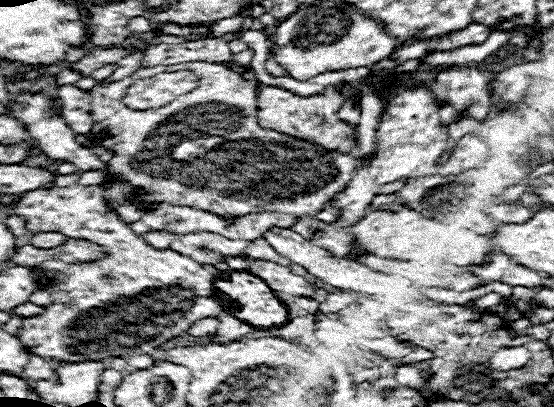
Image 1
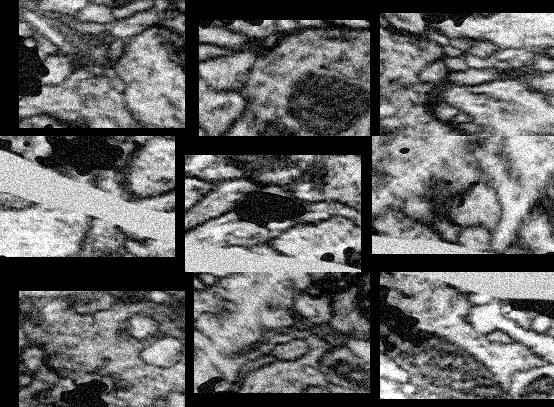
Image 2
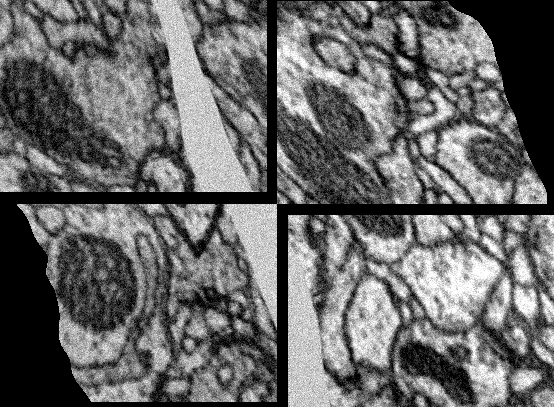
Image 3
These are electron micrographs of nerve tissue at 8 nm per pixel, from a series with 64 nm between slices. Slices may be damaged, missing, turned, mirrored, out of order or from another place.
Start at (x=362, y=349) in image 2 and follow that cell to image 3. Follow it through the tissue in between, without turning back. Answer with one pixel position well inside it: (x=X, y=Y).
(x=39, y=160)

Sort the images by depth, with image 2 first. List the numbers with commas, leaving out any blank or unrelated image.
2, 3, 1

